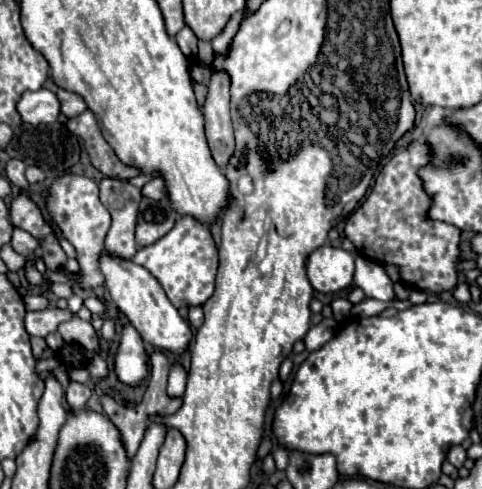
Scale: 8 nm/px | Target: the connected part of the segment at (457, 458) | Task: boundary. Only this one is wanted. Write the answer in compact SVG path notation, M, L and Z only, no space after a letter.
M452 446L448 452L448 462L454 464L456 468L462 468L464 460L466 460L466 450L462 446Z

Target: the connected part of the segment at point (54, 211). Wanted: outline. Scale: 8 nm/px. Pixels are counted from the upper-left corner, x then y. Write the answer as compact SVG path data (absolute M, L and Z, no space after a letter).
M68 174L56 180L50 188L48 196L48 212L62 232L62 236L76 248L78 252L78 264L80 264L80 278L78 284L82 288L96 288L104 284L104 276L98 266L98 254L104 248L104 238L110 228L110 214L108 210L100 204L98 200L98 186L86 178L86 176L76 176Z

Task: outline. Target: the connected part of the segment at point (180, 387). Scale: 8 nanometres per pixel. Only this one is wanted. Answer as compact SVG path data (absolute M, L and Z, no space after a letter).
M174 362L170 368L170 374L168 374L168 388L166 388L170 398L180 398L184 394L186 378L188 378L188 374L186 374L184 366L180 362Z

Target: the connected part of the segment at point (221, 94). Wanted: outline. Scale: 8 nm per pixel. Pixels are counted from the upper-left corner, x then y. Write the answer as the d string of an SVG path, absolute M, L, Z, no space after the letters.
M212 70L208 98L202 108L204 130L214 162L220 170L228 164L234 150L234 134L230 122L230 76L224 70Z

